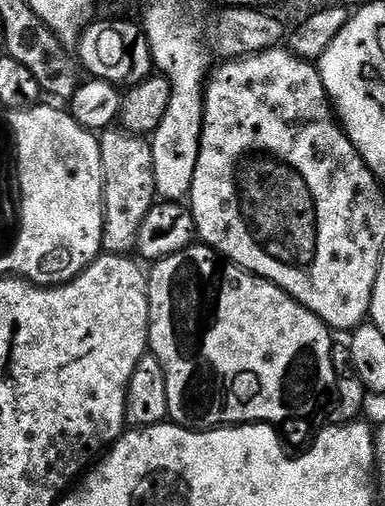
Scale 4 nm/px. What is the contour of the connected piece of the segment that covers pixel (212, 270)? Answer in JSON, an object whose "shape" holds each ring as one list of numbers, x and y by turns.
{"shape":[[193,245,187,247,185,251,174,253,165,259,155,260,151,264,148,276,148,345,151,354,162,365,166,373,166,401,168,402,168,419,178,427,185,427,191,431,211,431,214,427,225,425,239,425,242,423,271,423,278,425,278,401,284,399,284,371,320,371,322,385,318,385,314,393,314,401,308,403,306,414,309,417,315,416,322,410,327,399,333,398,336,389,336,374,334,373,334,361,332,352,334,344,333,332,324,324,310,309,306,309,294,297,290,297,278,285,274,285,268,279,263,279,257,275,252,275,248,271,243,271,235,263,229,263,227,259,218,257,216,252,210,247,203,245]]}

